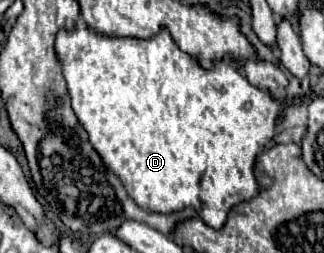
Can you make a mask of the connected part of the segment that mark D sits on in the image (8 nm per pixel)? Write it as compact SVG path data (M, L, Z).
M84 26L72 32L58 32L56 56L68 86L72 110L88 132L90 144L140 208L158 214L194 208L204 224L220 230L232 206L260 194L262 186L254 170L256 160L272 142L276 124L286 118L288 100L278 100L268 90L252 86L232 62L222 60L212 70L204 70L176 46L166 30L150 40L140 40L100 38Z

